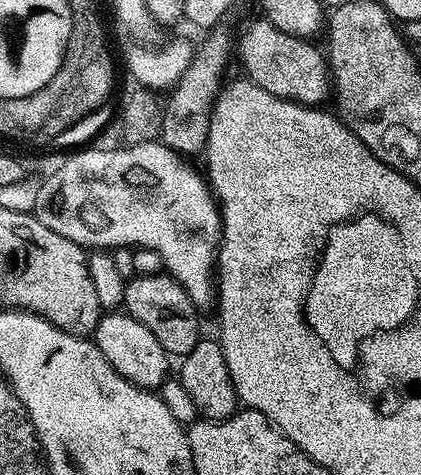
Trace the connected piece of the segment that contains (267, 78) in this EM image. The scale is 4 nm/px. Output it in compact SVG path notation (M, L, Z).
M265 19L254 21L246 29L242 42L237 42L236 53L242 56L245 76L260 87L263 93L271 93L285 101L295 101L297 105L318 107L332 89L332 74L327 58L305 37L284 35Z

